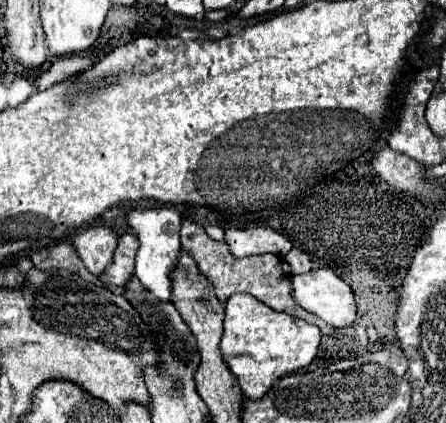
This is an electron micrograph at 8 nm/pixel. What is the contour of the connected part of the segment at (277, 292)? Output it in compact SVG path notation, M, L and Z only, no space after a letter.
M186 219L182 221L182 231L180 231L180 239L182 239L182 249L186 249L198 263L200 271L208 277L208 281L214 285L214 291L218 295L218 299L222 303L226 303L226 299L232 295L232 293L238 293L238 291L246 291L250 295L254 295L258 301L262 301L264 305L272 307L274 311L284 311L292 317L298 317L298 319L304 319L306 323L312 323L316 327L320 327L322 335L330 335L332 333L332 327L326 325L322 319L318 319L316 315L310 315L308 311L304 311L302 307L298 307L290 295L290 273L288 269L284 267L290 267L286 263L284 257L280 255L272 255L272 253L266 253L266 255L250 255L250 257L242 257L242 259L236 259L228 245L224 241L214 241L212 237L206 235L206 231L196 225L194 221Z

